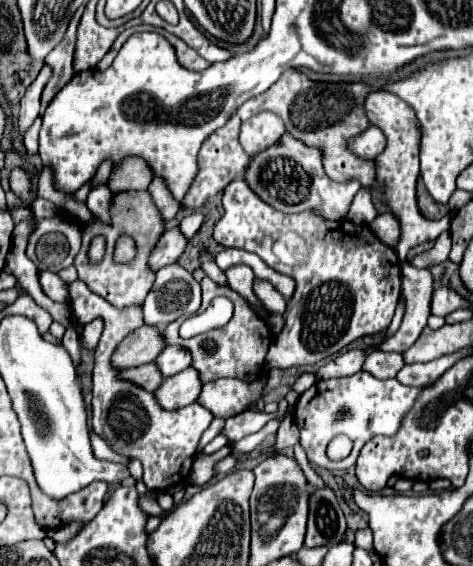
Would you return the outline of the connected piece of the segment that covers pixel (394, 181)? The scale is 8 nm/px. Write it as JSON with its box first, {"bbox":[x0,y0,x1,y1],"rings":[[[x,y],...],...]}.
{"bbox":[366,93,452,261],"rings":[[[370,93],[366,97],[366,113],[372,125],[380,127],[388,139],[388,149],[384,149],[378,157],[376,157],[376,183],[384,185],[384,197],[386,197],[386,205],[390,205],[390,209],[394,211],[394,215],[400,221],[402,227],[402,237],[400,243],[394,247],[400,261],[406,261],[408,249],[412,249],[414,245],[426,243],[426,241],[434,241],[442,231],[448,231],[452,215],[442,217],[440,221],[432,221],[426,219],[418,207],[418,199],[416,199],[416,181],[418,181],[418,143],[420,143],[420,127],[416,121],[414,111],[400,101],[396,95],[392,93]]]}

